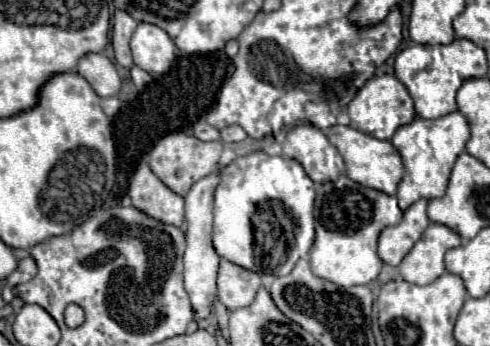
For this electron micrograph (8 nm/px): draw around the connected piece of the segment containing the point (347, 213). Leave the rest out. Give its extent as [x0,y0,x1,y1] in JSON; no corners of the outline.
[310,176,402,286]

